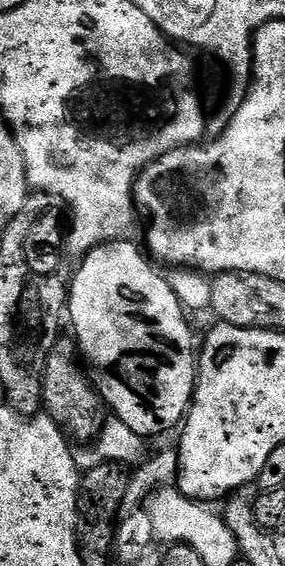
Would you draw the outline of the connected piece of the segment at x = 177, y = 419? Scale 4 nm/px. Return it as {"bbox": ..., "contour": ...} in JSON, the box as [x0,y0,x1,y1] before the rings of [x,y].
{"bbox":[69,239,197,439],"contour":[[[131,239],[108,241],[106,244],[97,246],[80,260],[83,262],[80,263],[79,270],[73,273],[69,281],[69,321],[71,317],[71,325],[75,328],[73,337],[77,342],[78,352],[85,362],[86,368],[89,370],[89,377],[94,384],[95,390],[98,391],[99,396],[103,398],[104,406],[106,406],[114,416],[119,417],[121,423],[125,423],[125,427],[129,427],[136,435],[144,439],[150,439],[150,437],[157,436],[158,433],[169,432],[175,424],[176,428],[176,426],[186,418],[187,411],[191,407],[191,396],[195,393],[197,337],[195,341],[194,335],[191,334],[191,325],[187,322],[188,314],[185,312],[184,305],[179,301],[174,291],[170,289],[166,276],[164,276],[162,272],[159,274],[158,271],[154,269],[156,266],[148,260],[144,250],[142,248],[139,250],[133,242],[134,240]]]}

